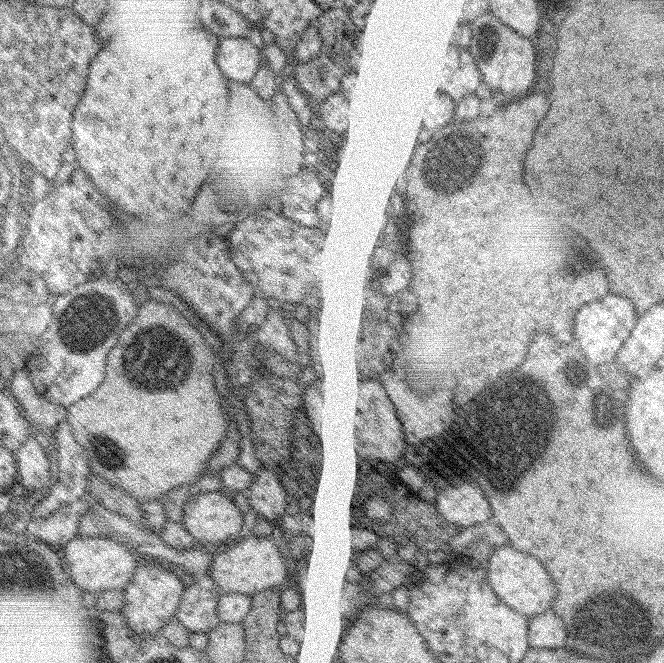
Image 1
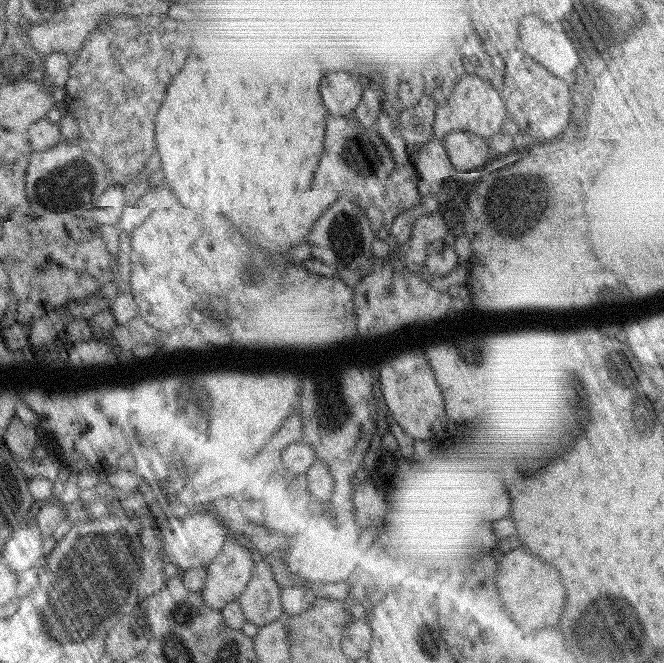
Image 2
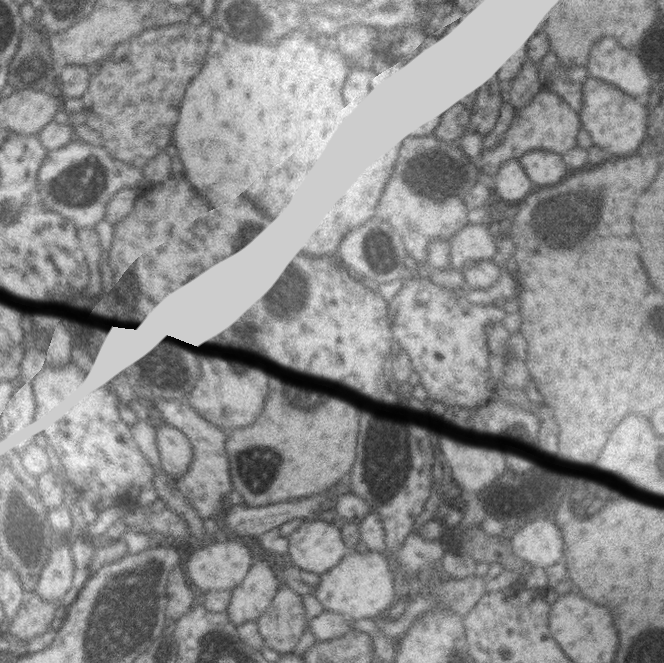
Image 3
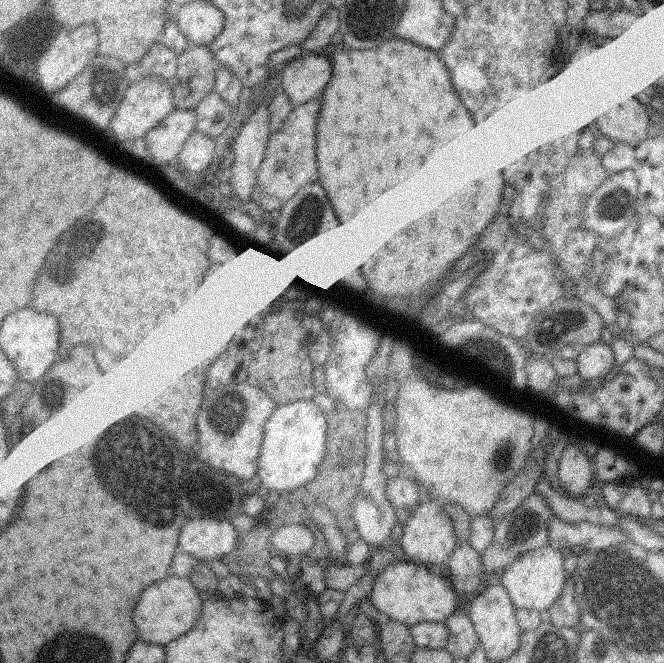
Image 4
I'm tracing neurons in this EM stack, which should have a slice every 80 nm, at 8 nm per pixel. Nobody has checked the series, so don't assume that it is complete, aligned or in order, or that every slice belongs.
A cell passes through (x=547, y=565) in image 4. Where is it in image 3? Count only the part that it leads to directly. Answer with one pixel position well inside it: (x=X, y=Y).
(x=223, y=566)

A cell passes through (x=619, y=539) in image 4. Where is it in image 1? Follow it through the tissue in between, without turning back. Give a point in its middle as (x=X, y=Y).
(x=55, y=530)

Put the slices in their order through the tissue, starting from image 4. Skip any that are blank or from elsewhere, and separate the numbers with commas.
4, 1, 2, 3

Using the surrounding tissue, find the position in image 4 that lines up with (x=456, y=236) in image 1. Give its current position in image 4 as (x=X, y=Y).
(x=160, y=224)

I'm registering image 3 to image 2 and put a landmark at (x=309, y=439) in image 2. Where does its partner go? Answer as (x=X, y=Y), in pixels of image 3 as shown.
(x=361, y=493)

